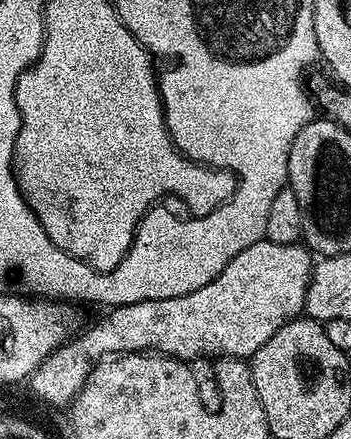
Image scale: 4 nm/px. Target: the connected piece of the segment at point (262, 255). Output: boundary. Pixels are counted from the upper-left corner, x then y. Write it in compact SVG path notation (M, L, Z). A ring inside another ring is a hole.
M265 238L258 240L253 246L241 250L241 254L237 254L237 258L233 258L233 262L229 262L229 266L225 266L225 270L217 274L209 286L201 286L201 290L193 290L193 294L110 309L106 313L108 316L101 317L92 328L85 329L83 333L80 331L56 352L48 354L45 362L41 362L41 366L29 378L30 391L44 405L53 406L51 404L55 402L63 404L69 390L74 390L81 376L93 371L100 360L129 352L162 354L184 362L196 362L202 356L250 358L256 350L265 346L265 342L269 342L269 338L273 338L273 334L277 334L277 330L281 330L281 326L304 311L303 303L307 297L307 287L311 284L312 267L312 253L302 243L278 244Z

